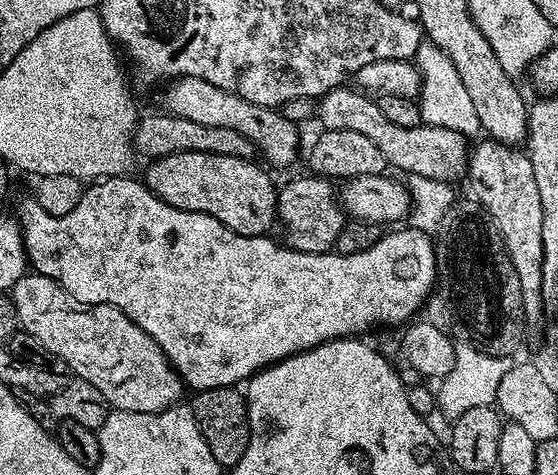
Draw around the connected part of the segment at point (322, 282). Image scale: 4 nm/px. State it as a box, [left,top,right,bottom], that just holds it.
[18,176,437,392]

